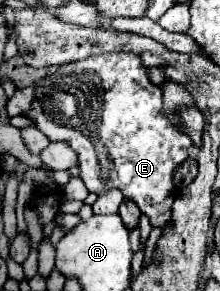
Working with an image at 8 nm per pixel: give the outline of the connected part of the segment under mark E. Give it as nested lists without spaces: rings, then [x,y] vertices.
[[[122,52],[98,54],[94,58],[70,62],[62,68],[52,68],[48,76],[34,86],[36,104],[32,102],[24,116],[30,118],[34,128],[44,132],[50,142],[66,142],[76,152],[80,178],[88,192],[102,196],[104,192],[118,188],[124,194],[124,200],[132,200],[140,212],[148,216],[152,226],[164,230],[166,226],[172,226],[172,202],[176,194],[176,186],[172,182],[174,170],[188,160],[192,140],[174,128],[162,114],[162,90],[154,86],[146,74],[148,72],[142,68],[136,54]]]

